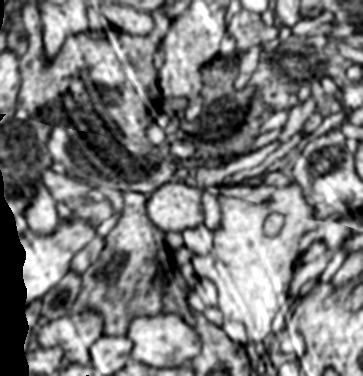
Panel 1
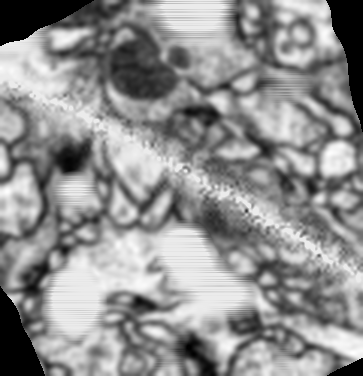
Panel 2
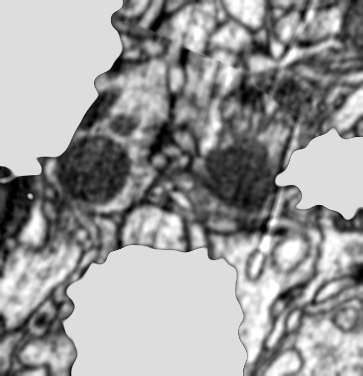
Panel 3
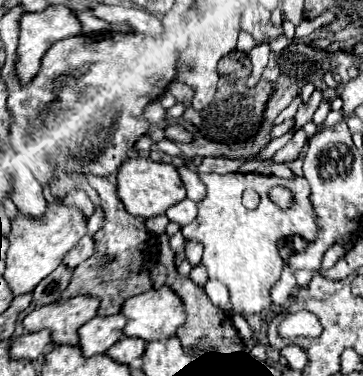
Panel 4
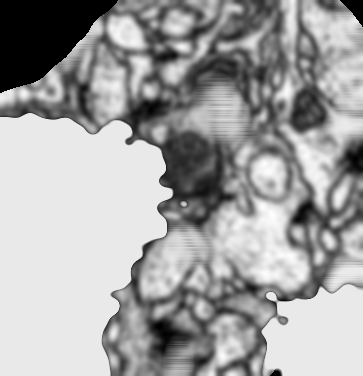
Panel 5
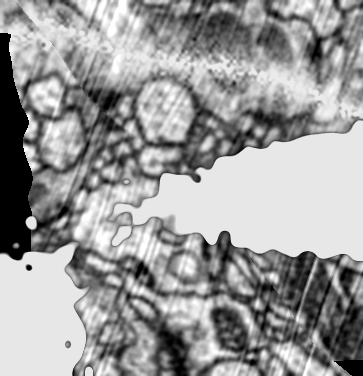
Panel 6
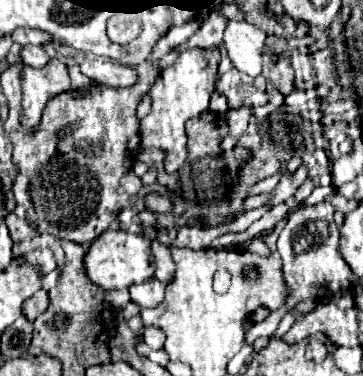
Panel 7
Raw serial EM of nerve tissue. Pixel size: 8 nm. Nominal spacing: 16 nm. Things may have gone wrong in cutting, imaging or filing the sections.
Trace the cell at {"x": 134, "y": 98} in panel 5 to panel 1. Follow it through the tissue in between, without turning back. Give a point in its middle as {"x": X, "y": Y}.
{"x": 249, "y": 30}

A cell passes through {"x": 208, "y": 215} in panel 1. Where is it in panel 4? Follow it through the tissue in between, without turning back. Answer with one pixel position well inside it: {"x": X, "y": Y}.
{"x": 190, "y": 178}

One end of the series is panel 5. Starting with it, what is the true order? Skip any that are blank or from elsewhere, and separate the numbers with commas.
5, 2, 3, 6, 4, 7, 1

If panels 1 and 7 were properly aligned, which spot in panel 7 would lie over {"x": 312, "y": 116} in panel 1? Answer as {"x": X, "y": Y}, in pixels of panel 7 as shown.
{"x": 301, "y": 186}

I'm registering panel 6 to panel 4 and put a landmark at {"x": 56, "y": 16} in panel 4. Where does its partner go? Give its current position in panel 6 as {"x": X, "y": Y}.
{"x": 333, "y": 20}

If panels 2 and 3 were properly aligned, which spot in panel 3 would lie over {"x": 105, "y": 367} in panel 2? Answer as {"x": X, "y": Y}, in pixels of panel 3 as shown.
{"x": 336, "y": 342}

